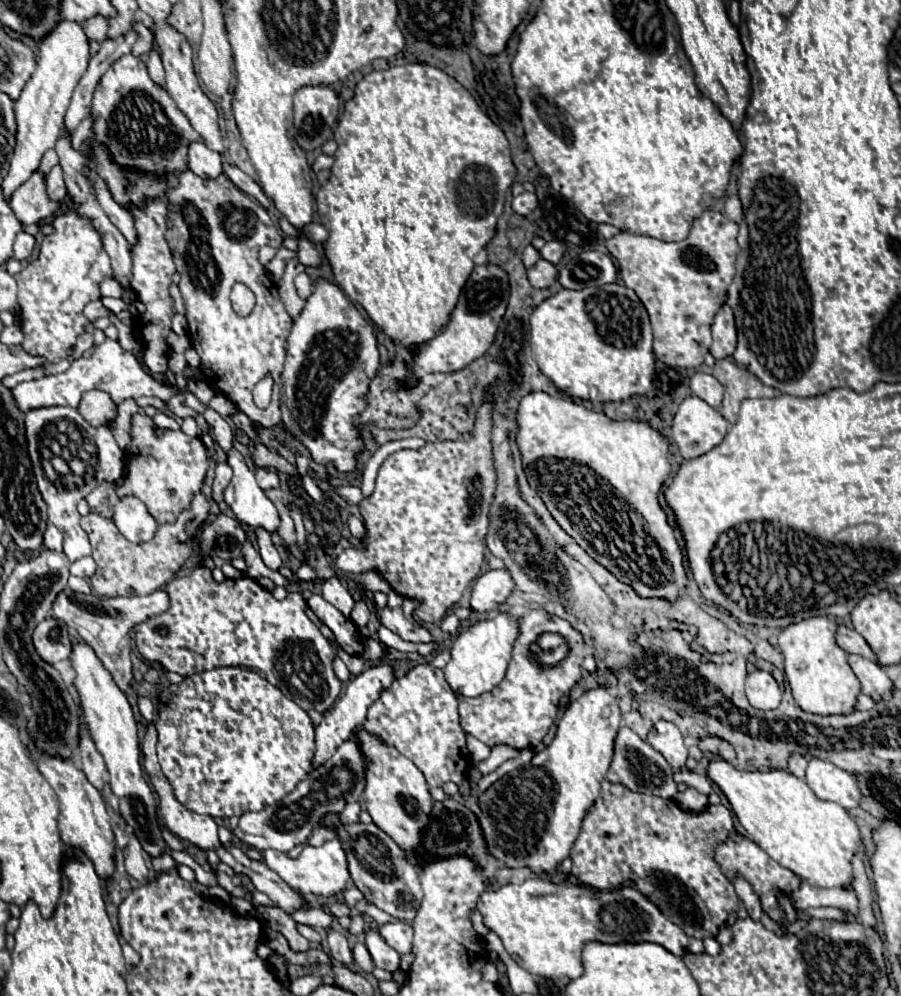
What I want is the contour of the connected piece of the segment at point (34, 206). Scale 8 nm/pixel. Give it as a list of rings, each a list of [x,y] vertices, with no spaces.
[[[35,172],[23,186],[19,186],[19,190],[9,200],[9,206],[23,226],[39,224],[60,209],[59,202],[47,198],[41,172]]]

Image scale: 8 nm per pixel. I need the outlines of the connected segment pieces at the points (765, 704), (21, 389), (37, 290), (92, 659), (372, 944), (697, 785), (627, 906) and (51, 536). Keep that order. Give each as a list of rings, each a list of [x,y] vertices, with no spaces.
[[[759,668],[747,676],[745,694],[747,694],[751,706],[755,706],[759,710],[773,710],[781,704],[779,684],[775,682],[775,678],[769,672],[759,670]]]
[[[105,338],[105,342],[95,348],[95,354],[91,358],[81,356],[81,358],[73,360],[71,368],[63,374],[43,376],[39,380],[31,380],[31,382],[21,382],[11,390],[11,394],[13,394],[19,410],[27,412],[27,410],[47,408],[47,406],[79,408],[79,402],[87,390],[107,392],[115,404],[119,404],[127,398],[139,398],[139,396],[157,396],[161,400],[167,400],[177,392],[175,386],[157,382],[131,352],[121,348],[119,340]]]
[[[71,206],[65,216],[57,216],[53,228],[55,232],[43,240],[37,264],[27,264],[15,274],[21,306],[19,318],[25,334],[21,346],[29,354],[43,356],[45,364],[73,354],[75,340],[85,332],[89,322],[83,316],[83,308],[87,302],[101,298],[99,282],[105,276],[111,276],[109,256],[103,250],[99,234],[87,218],[81,218],[75,212],[75,206]]]
[[[83,642],[73,644],[71,662],[73,662],[73,668],[77,672],[75,688],[79,692],[81,710],[83,710],[85,722],[89,726],[91,738],[93,738],[97,750],[101,752],[101,756],[105,758],[105,764],[109,770],[111,790],[119,798],[119,808],[121,808],[119,812],[121,812],[123,820],[129,826],[133,826],[133,832],[139,838],[143,850],[153,858],[161,856],[161,854],[165,854],[167,844],[161,836],[161,826],[157,822],[155,796],[143,778],[141,750],[139,750],[139,738],[137,738],[137,722],[135,722],[131,704],[127,702],[125,694],[117,688],[111,674],[103,668],[99,658],[95,656],[95,652],[87,644],[83,644]]]
[[[375,928],[365,930],[365,946],[377,966],[381,966],[389,972],[395,972],[399,968],[399,954],[395,950],[391,950],[391,946],[387,946],[387,942],[383,942],[381,934]]]
[[[683,768],[683,770],[675,772],[673,778],[675,778],[675,782],[683,782],[683,784],[687,784],[689,788],[695,788],[697,792],[701,792],[701,794],[705,794],[705,796],[709,796],[709,794],[713,792],[709,778],[703,776],[703,774],[697,774],[697,772],[693,772],[693,770]]]
[[[533,878],[523,884],[505,884],[497,892],[483,892],[477,904],[483,914],[485,926],[489,926],[501,940],[505,950],[517,960],[521,968],[531,974],[543,978],[569,978],[575,980],[583,974],[581,950],[587,942],[603,942],[603,944],[621,944],[621,942],[655,942],[667,948],[675,956],[683,956],[689,946],[687,934],[675,926],[647,896],[643,896],[637,888],[621,886],[617,890],[591,890],[587,886],[575,884],[553,884],[543,878]]]
[[[49,524],[49,526],[47,526],[47,530],[45,530],[45,540],[43,540],[45,548],[59,552],[59,550],[61,550],[61,542],[63,542],[61,532],[59,532],[53,524]]]

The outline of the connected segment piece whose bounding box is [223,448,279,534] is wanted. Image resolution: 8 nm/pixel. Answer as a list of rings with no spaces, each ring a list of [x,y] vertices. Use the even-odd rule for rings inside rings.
[[[233,448],[227,456],[227,462],[235,474],[227,490],[223,490],[223,500],[231,506],[235,516],[241,522],[247,522],[251,528],[265,528],[269,534],[277,532],[279,512],[257,486],[255,474],[247,468],[243,456]]]

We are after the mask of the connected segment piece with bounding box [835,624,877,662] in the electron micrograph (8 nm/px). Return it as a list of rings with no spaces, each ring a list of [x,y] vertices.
[[[839,624],[839,626],[837,626],[835,640],[837,640],[837,644],[839,644],[845,652],[849,652],[849,654],[859,654],[859,656],[865,656],[865,658],[869,658],[869,660],[873,660],[873,662],[877,660],[875,654],[871,652],[871,648],[867,646],[867,642],[863,640],[863,636],[857,634],[853,628],[847,628],[847,626]]]

